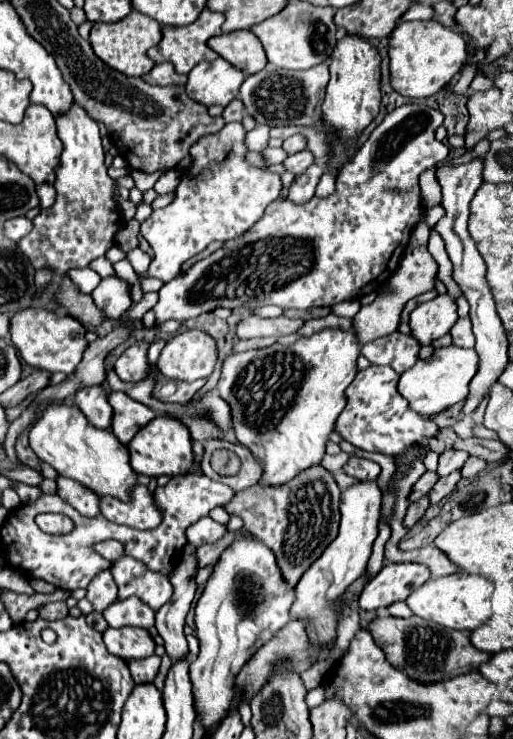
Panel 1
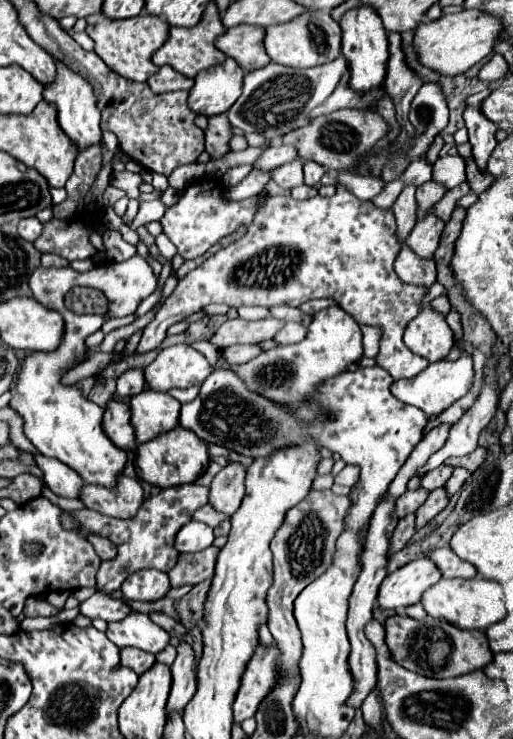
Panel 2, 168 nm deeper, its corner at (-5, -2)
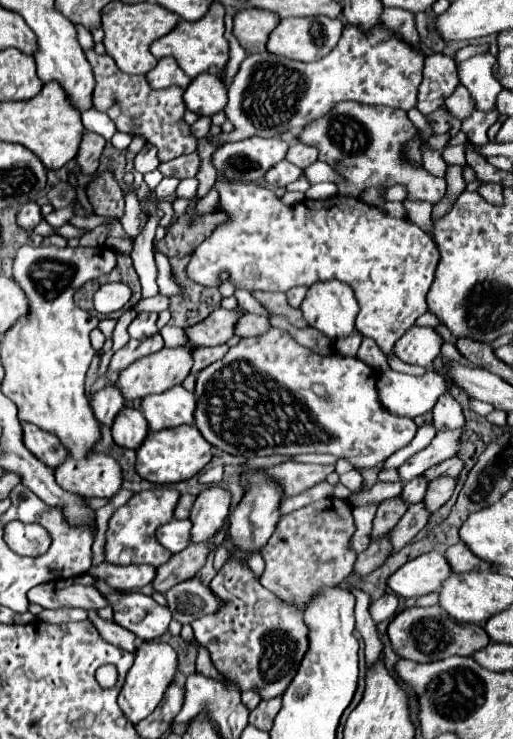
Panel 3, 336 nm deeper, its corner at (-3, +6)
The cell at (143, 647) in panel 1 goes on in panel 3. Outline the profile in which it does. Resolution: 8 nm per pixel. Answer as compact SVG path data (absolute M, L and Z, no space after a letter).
M125 592L111 604L113 620L133 632L141 640L155 640L167 632L171 612L167 606L157 604L151 596L139 592Z

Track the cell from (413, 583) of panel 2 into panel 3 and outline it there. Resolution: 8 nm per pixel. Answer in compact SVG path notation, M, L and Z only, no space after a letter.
M427 552L403 564L393 576L389 576L387 586L399 596L419 598L437 592L449 574L451 566L441 552Z

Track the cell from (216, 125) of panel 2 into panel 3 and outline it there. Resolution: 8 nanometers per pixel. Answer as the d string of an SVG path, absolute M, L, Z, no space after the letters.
M199 116L195 124L191 124L191 132L197 140L205 138L209 134L209 126L211 126L211 118L209 116Z

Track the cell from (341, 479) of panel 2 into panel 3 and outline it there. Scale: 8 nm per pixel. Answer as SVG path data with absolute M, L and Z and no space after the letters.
M351 470L341 476L341 484L347 486L351 492L359 492L363 488L363 476L357 470Z

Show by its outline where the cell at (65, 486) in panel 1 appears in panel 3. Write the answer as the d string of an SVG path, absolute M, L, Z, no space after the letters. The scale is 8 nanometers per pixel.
M21 422L21 426L23 426L25 448L31 454L35 454L41 462L45 462L51 468L57 468L57 464L61 464L65 460L69 450L61 444L61 440L57 440L57 436L53 436L51 432L45 432L29 422Z

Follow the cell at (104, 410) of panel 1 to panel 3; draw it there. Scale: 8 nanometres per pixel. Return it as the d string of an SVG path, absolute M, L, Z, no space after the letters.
M125 406L117 414L111 432L113 432L113 440L121 448L137 450L143 444L143 440L147 438L149 426L147 426L147 420L145 420L145 416L143 416L141 410L135 410L135 408L127 408Z

